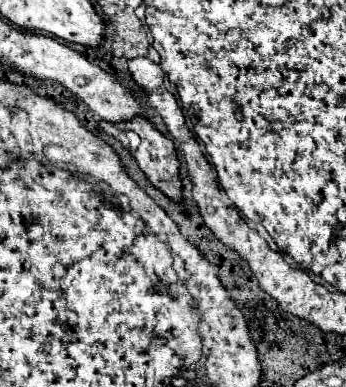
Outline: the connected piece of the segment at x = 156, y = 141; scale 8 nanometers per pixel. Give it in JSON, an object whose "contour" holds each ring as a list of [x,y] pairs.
{"contour":[[[134,118],[128,122],[120,122],[120,124],[110,124],[110,122],[100,122],[100,128],[114,136],[116,140],[120,140],[120,134],[124,130],[132,130],[142,138],[142,144],[138,150],[130,150],[130,154],[134,156],[134,160],[138,162],[140,170],[146,174],[146,178],[154,184],[154,188],[158,188],[162,194],[166,194],[172,202],[182,202],[182,180],[180,180],[180,160],[178,154],[174,150],[172,140],[168,140],[164,134],[160,134],[146,118]]]}

